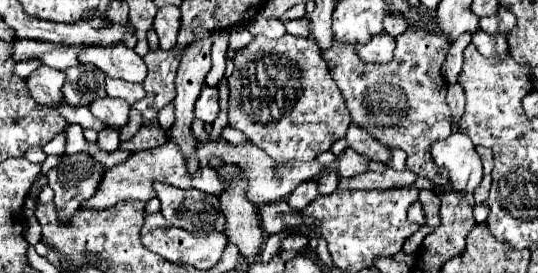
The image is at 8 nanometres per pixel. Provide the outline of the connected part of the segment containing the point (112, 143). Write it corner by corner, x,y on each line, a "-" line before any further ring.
104,127
104,129
98,131
98,141
96,141
96,145
98,145
102,151
116,151
116,149
118,149
118,143
120,143
120,139
118,139
118,133
116,133
114,129

